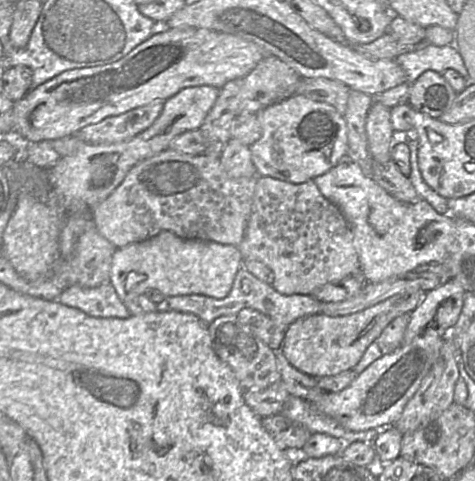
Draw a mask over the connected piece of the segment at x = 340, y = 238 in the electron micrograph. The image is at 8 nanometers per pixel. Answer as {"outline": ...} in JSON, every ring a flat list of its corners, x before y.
{"outline":[[258,176,252,212,244,238,236,246,244,262,260,261,274,273,272,287,281,294,312,295,319,287,347,277,361,277,361,265,353,235,340,209,327,200,313,180,303,183,289,183,270,176]]}

